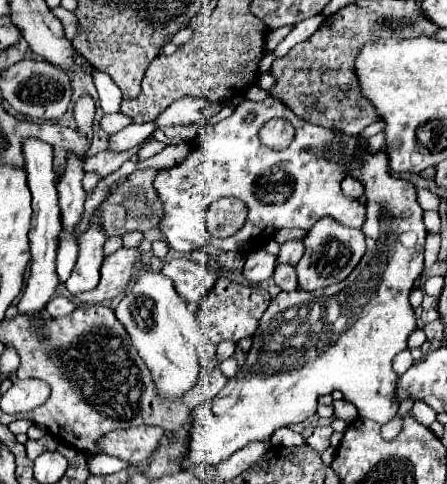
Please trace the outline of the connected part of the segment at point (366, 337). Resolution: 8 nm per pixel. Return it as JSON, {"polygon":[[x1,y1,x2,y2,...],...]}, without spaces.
{"polygon":[[364,143,362,153,364,167,352,173,352,177,358,177,366,185,368,197,368,215,362,227,366,235,366,253,362,261,342,283,316,291,282,291,272,299,260,319,258,331,252,337,254,345,250,353,246,353,244,367,236,377,228,379,218,395,194,407,190,415,192,421,184,427,182,435,170,435,172,441,184,439,188,443,184,467,200,463,216,465,234,453,234,445,238,451,252,441,270,439,270,435,280,427,302,423,316,413,316,399,320,395,332,393,334,389,342,391,344,399,356,405,362,419,372,419,382,425,396,415,398,405,394,405,394,381,398,381,398,375,392,371,392,359,400,351,408,349,408,337,416,329,416,317,410,307,408,295,424,269,426,229,422,223,422,209,416,201,416,191,410,181,390,177,384,153,372,155,366,151]]}

